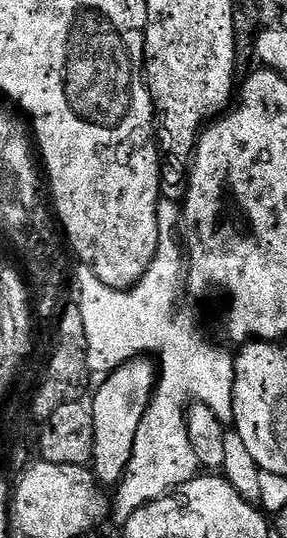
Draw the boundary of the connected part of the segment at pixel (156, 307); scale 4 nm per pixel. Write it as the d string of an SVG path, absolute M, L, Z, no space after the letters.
M167 197L159 200L159 248L145 277L134 287L118 291L101 281L89 266L80 266L79 299L85 321L87 367L96 376L106 377L130 359L157 358L155 395L147 406L133 457L127 467L159 467L159 487L172 492L200 474L199 458L187 428L188 405L203 403L225 425L234 422L233 387L235 355L210 343L195 327L182 327L175 320L175 302L185 287L185 247L181 235L181 207Z

